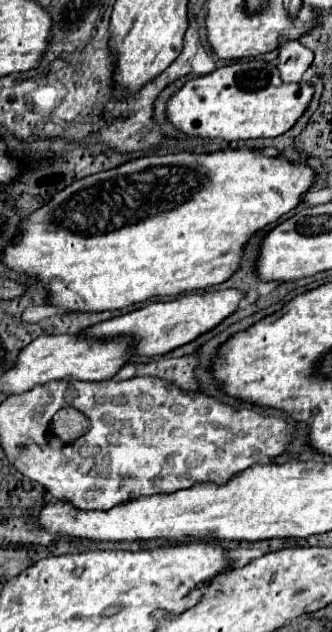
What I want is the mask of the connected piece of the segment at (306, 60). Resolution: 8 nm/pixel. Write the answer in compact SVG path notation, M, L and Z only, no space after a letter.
M282 42L278 48L278 70L284 82L300 82L302 74L312 64L312 52L300 42Z

